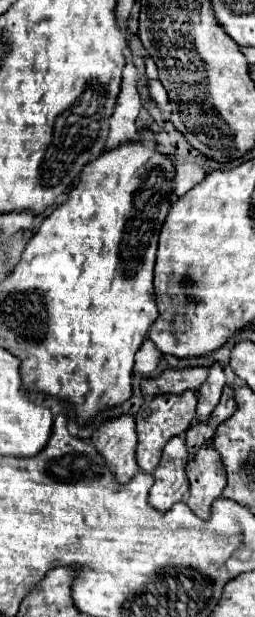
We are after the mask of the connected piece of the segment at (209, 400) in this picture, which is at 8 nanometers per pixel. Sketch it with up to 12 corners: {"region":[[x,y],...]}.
{"region":[[220,363],[208,369],[208,379],[198,389],[196,419],[208,421],[226,385]]}

